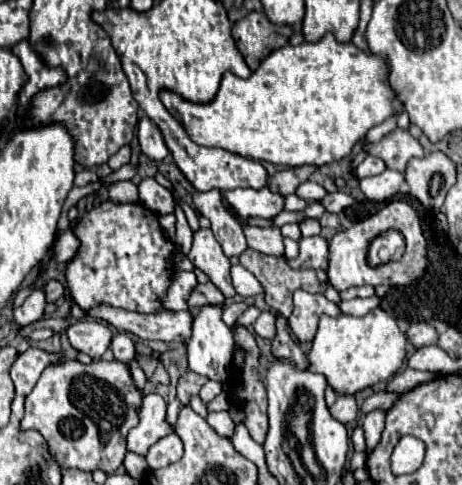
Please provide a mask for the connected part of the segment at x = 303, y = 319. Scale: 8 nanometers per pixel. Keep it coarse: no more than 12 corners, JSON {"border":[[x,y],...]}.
{"border":[[297,290],[289,328],[313,340],[321,314],[341,314],[323,294]]}

